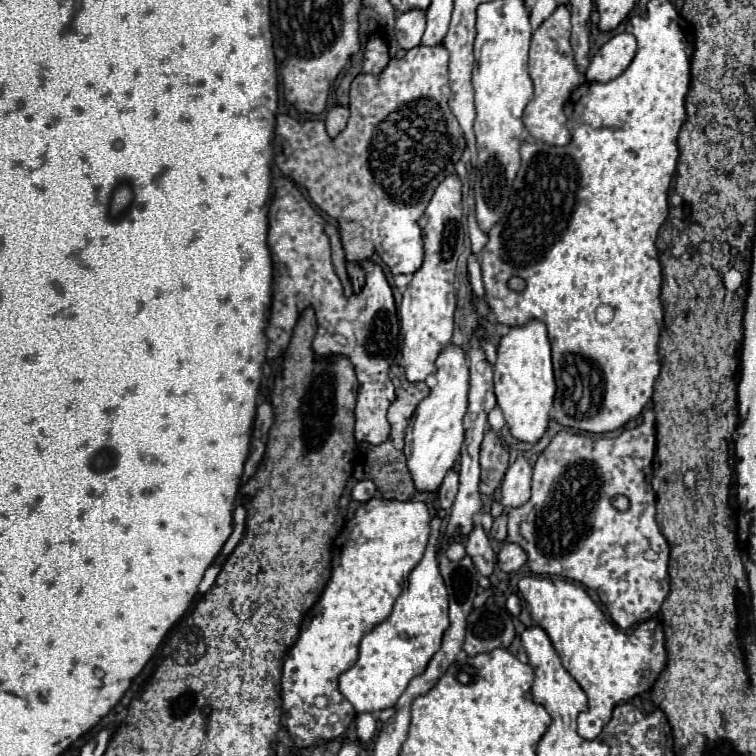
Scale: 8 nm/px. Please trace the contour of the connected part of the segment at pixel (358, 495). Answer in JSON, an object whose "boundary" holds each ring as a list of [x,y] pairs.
{"boundary":[[[358,481],[356,487],[352,489],[352,497],[354,497],[356,501],[360,501],[360,503],[372,499],[374,495],[376,495],[376,487],[374,487],[372,481]]]}

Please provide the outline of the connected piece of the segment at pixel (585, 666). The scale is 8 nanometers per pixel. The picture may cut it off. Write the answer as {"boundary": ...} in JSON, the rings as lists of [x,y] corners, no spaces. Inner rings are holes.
{"boundary":[[[524,577],[518,589],[530,605],[532,621],[546,629],[564,669],[588,695],[588,713],[578,715],[578,735],[588,741],[596,739],[610,721],[614,707],[648,691],[666,667],[662,623],[658,619],[648,619],[626,633],[604,617],[600,607],[580,585],[558,577]]]}

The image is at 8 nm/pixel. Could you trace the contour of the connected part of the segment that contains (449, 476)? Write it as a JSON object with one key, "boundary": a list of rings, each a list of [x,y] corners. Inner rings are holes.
{"boundary":[[[448,471],[442,485],[440,485],[440,509],[450,509],[454,503],[454,497],[458,493],[458,473],[456,471]]]}

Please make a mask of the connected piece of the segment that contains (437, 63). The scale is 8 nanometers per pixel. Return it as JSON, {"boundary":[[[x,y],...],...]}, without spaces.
{"boundary":[[[418,45],[414,49],[410,49],[402,59],[390,59],[388,65],[384,67],[384,71],[380,71],[378,75],[374,73],[360,73],[352,85],[350,85],[350,119],[346,123],[346,129],[342,133],[336,135],[336,139],[330,139],[326,129],[324,129],[324,121],[320,119],[306,119],[306,121],[296,121],[288,115],[278,115],[276,117],[276,139],[274,139],[274,161],[276,165],[282,169],[282,173],[286,177],[290,177],[296,185],[302,185],[308,189],[310,199],[322,209],[326,211],[330,217],[334,217],[340,223],[340,237],[342,237],[342,245],[346,251],[346,259],[348,259],[348,275],[352,281],[354,291],[358,293],[364,287],[364,271],[360,269],[358,261],[372,257],[374,253],[390,267],[390,271],[394,275],[398,273],[406,273],[412,275],[414,271],[420,269],[422,265],[422,229],[418,225],[418,219],[422,217],[426,205],[430,203],[434,189],[442,183],[442,179],[450,173],[454,173],[454,161],[452,161],[452,153],[462,153],[464,149],[464,141],[462,141],[462,129],[456,121],[456,117],[452,115],[452,111],[448,109],[448,97],[450,97],[450,85],[448,85],[448,51],[442,45],[436,47],[424,47]]]}

